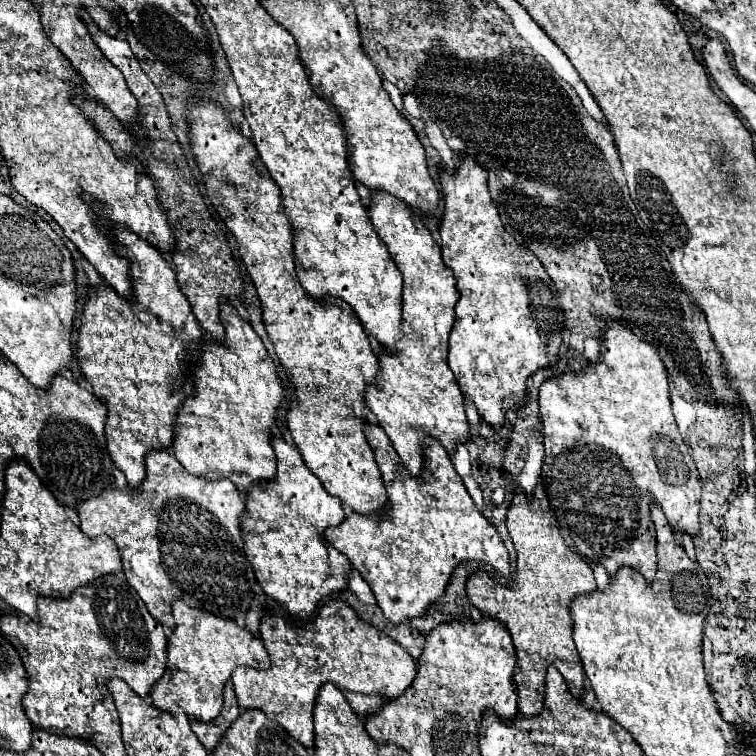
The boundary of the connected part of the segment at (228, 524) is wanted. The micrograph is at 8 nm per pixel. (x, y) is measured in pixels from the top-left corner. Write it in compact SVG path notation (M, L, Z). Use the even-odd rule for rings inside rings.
M152 450L146 454L146 478L138 488L126 486L120 490L110 486L110 490L104 490L98 498L80 502L76 512L80 518L80 530L84 530L86 536L94 538L106 534L116 542L128 584L138 592L148 606L148 612L160 624L174 628L170 604L176 598L184 598L184 602L190 602L192 606L210 610L216 616L236 620L244 626L244 616L254 598L252 588L256 586L256 578L242 550L240 516L244 512L244 500L230 480L192 476L170 450Z

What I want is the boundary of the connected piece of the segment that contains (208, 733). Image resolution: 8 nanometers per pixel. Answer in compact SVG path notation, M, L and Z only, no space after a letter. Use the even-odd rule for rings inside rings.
M228 680L226 686L224 686L224 708L222 708L222 712L214 720L210 720L210 722L192 720L190 724L192 724L194 734L202 742L202 746L208 752L212 752L216 748L216 744L220 742L222 734L228 730L228 726L238 718L238 714L240 714L240 708L236 704L236 694L234 694L232 682Z

